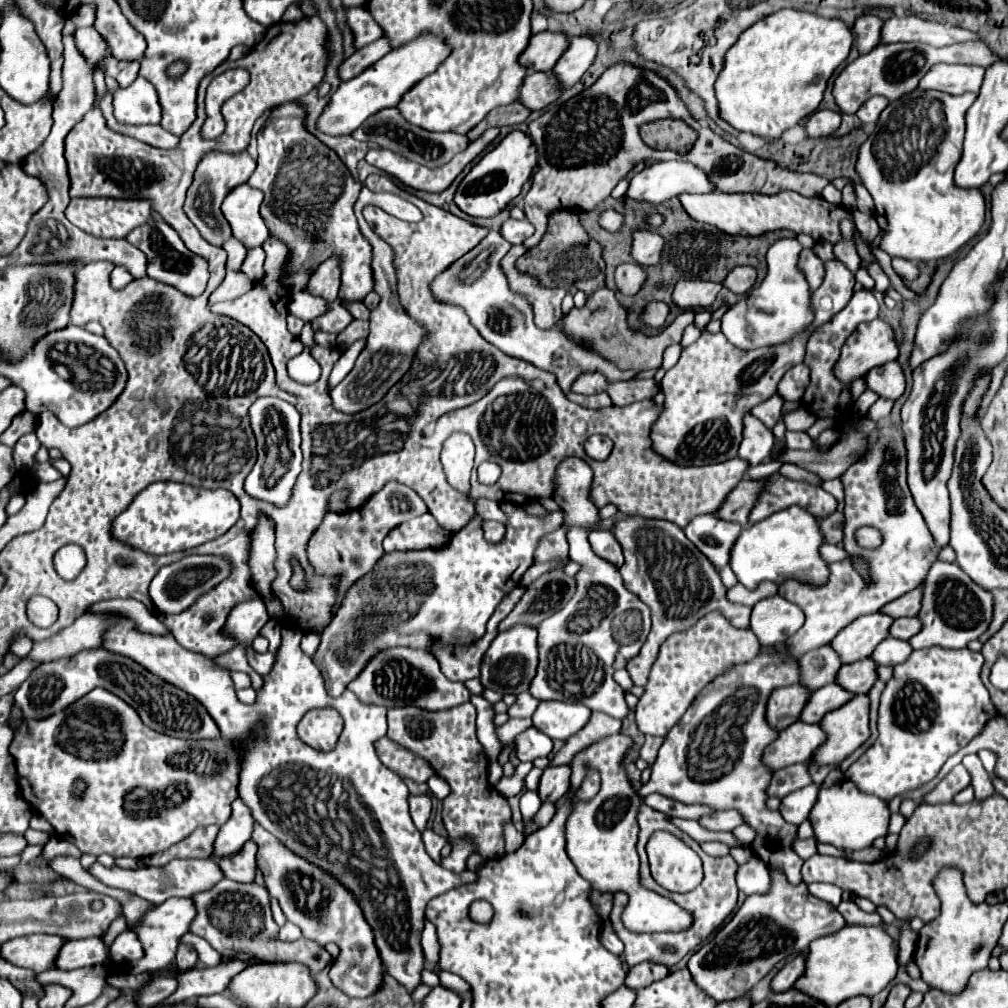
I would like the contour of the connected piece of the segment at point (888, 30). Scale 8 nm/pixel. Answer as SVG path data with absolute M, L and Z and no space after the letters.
M892 16L892 18L888 18L882 24L880 36L882 36L882 44L924 42L924 44L932 44L932 46L948 46L948 44L956 44L956 42L978 40L976 34L972 34L964 28L930 22L920 16L904 16L904 18Z

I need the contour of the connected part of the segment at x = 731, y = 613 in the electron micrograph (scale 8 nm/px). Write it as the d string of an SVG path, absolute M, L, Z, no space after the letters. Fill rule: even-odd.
M620 516L614 522L612 534L620 542L624 550L624 566L620 568L624 586L628 592L636 594L646 606L652 610L652 630L638 652L638 656L630 658L626 670L636 686L644 686L648 680L648 672L658 656L662 642L672 632L682 632L696 624L696 620L712 610L722 610L724 616L736 628L748 628L750 624L750 606L734 604L726 598L726 588L720 580L718 570L712 562L684 536L682 528L668 520L644 518L644 516Z

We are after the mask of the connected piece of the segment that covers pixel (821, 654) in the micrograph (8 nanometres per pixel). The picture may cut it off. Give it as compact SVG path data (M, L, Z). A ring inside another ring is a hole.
M830 646L806 652L798 664L800 684L806 686L808 690L822 688L834 680L834 674L838 672L840 666L842 662Z

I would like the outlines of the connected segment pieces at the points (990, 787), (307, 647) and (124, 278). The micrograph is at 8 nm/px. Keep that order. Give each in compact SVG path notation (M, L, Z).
M976 754L964 756L962 764L972 774L972 788L976 792L976 800L986 800L992 794L996 794L994 784L992 784L992 776L984 770L984 766L982 766L982 762L980 762L980 758Z
M306 632L304 638L302 638L302 652L304 654L314 654L316 648L318 648L318 642L320 642L320 636L318 634Z
M116 266L116 268L112 270L112 274L110 274L110 286L112 286L114 290L124 288L130 280L132 280L132 276L130 276L130 274L128 274L128 270L126 270L126 268L122 268L122 266Z

